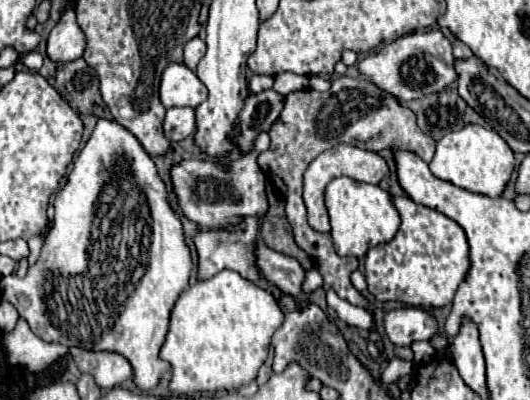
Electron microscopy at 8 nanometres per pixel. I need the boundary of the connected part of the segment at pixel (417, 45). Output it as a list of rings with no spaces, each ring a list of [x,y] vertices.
[[[433,29],[399,37],[397,41],[385,45],[377,55],[369,55],[367,61],[359,65],[359,71],[377,87],[393,93],[397,99],[411,101],[431,93],[439,93],[449,83],[453,83],[457,79],[453,61],[455,57],[451,53],[451,41],[439,29]]]

